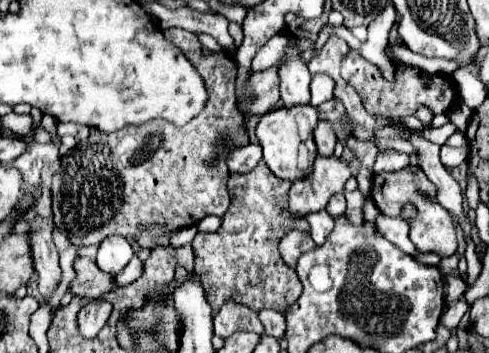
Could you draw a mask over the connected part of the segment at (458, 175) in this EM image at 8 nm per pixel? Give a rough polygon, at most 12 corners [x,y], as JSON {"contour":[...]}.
{"contour":[[462,163],[451,169],[451,175],[460,184],[464,195],[464,208],[467,209],[466,172],[468,164]]}

